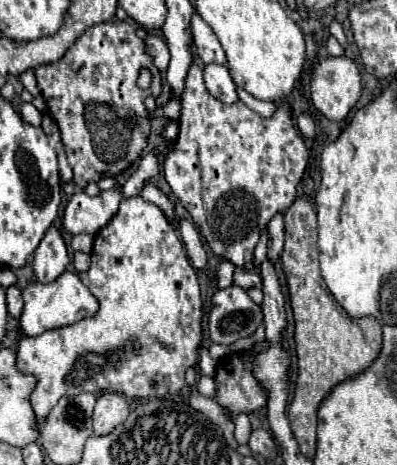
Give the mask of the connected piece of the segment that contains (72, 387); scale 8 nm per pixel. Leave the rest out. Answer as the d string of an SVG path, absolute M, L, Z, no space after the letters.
M132 197L122 201L112 221L94 237L92 263L86 273L80 275L82 283L98 299L100 309L94 317L86 317L74 325L44 331L38 337L24 337L18 345L16 365L20 371L36 375L38 385L30 397L38 423L50 413L60 397L74 397L78 393L114 391L128 399L162 397L166 393L178 393L186 381L186 369L198 361L198 347L204 341L202 335L202 297L198 273L192 267L184 243L178 231L162 215L160 207Z

